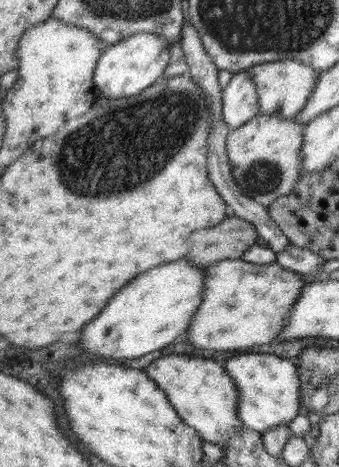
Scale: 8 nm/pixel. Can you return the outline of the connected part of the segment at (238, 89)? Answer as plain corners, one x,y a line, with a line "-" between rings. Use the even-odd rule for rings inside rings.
247,71
233,73
223,90
222,117
231,128
239,128
260,112
252,76

